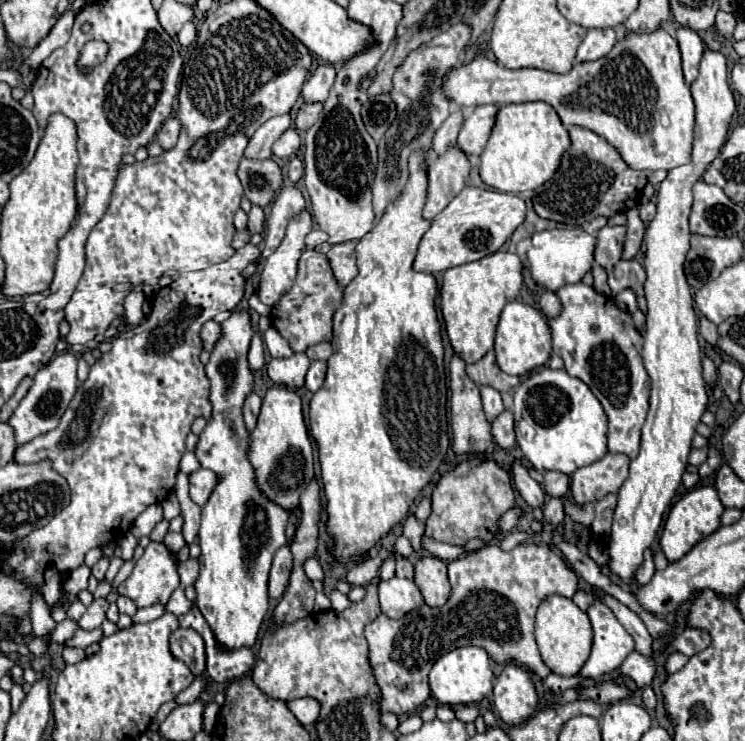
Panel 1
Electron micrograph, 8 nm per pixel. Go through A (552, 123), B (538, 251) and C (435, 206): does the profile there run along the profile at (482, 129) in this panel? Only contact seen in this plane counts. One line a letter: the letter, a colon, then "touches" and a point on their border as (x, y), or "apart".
A: touches (490, 132)
B: apart
C: touches (464, 153)

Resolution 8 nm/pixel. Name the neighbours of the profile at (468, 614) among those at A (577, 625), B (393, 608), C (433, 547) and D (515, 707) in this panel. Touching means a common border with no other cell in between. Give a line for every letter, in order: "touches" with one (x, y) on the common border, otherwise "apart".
A: touches (535, 623)
B: touches (402, 616)
C: touches (457, 557)
D: touches (520, 665)

